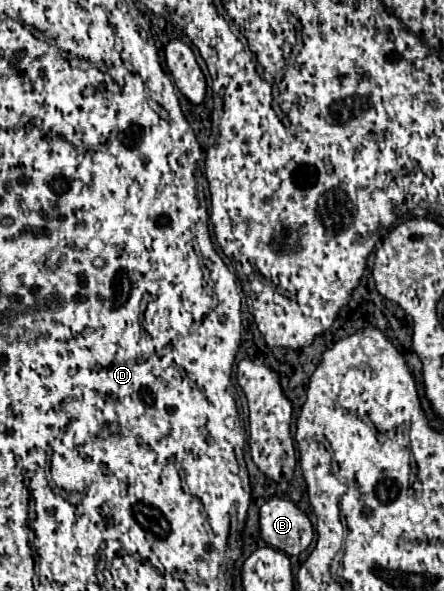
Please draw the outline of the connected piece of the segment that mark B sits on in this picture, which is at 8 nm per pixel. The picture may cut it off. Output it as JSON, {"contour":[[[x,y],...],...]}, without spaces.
{"contour":[[[272,498],[260,508],[260,532],[266,544],[298,556],[312,542],[312,522],[292,502]]]}

